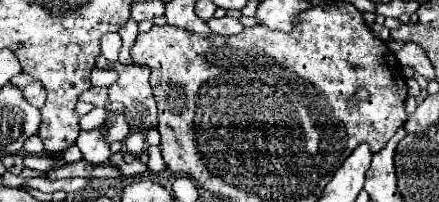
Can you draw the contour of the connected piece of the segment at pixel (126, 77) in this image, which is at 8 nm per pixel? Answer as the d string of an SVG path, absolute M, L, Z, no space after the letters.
M103 54L95 58L95 68L115 70L119 74L117 82L109 88L109 100L121 102L127 116L135 126L155 128L157 126L157 106L149 86L149 68L141 64L119 64L109 62Z

